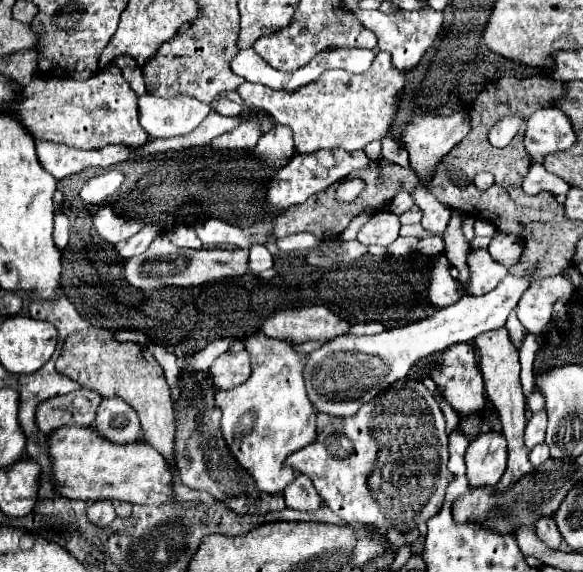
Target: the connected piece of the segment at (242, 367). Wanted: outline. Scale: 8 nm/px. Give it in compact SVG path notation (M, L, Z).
M246 349L238 353L226 351L214 361L210 371L218 389L234 389L250 377L250 353Z

